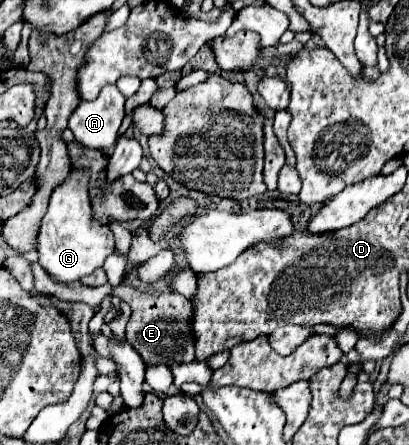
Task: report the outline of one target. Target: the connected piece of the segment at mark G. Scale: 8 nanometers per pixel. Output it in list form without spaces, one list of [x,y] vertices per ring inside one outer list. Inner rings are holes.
[[[72,169],[70,177],[54,189],[48,211],[42,219],[36,251],[40,253],[42,267],[60,283],[74,283],[80,277],[90,275],[94,269],[102,267],[106,257],[114,251],[110,227],[102,225],[92,215],[88,169]]]

